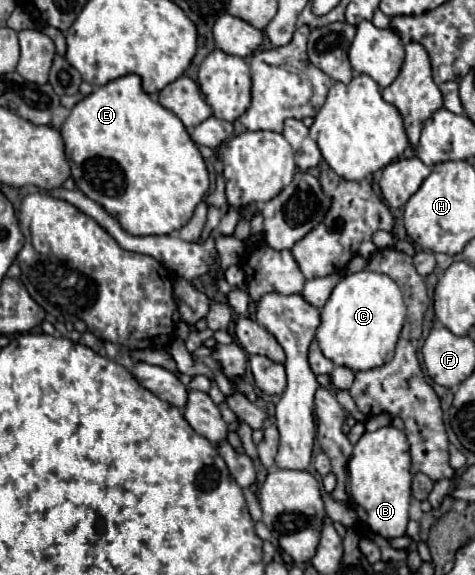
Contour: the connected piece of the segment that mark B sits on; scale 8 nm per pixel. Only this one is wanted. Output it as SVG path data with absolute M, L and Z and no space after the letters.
M393 426L379 428L377 432L365 432L353 448L353 456L347 466L351 482L351 498L357 504L357 512L363 524L383 538L397 538L405 534L409 522L409 498L411 498L411 474L409 474L409 442L405 434Z

